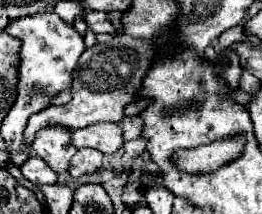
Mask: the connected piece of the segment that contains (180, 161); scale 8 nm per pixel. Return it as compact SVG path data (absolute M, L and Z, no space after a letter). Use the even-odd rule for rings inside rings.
M241 136L217 140L209 146L201 148L191 148L191 150L177 150L175 154L175 164L179 170L197 170L197 172L213 172L219 164L225 164L229 160L235 160L241 156L243 150L243 140Z

